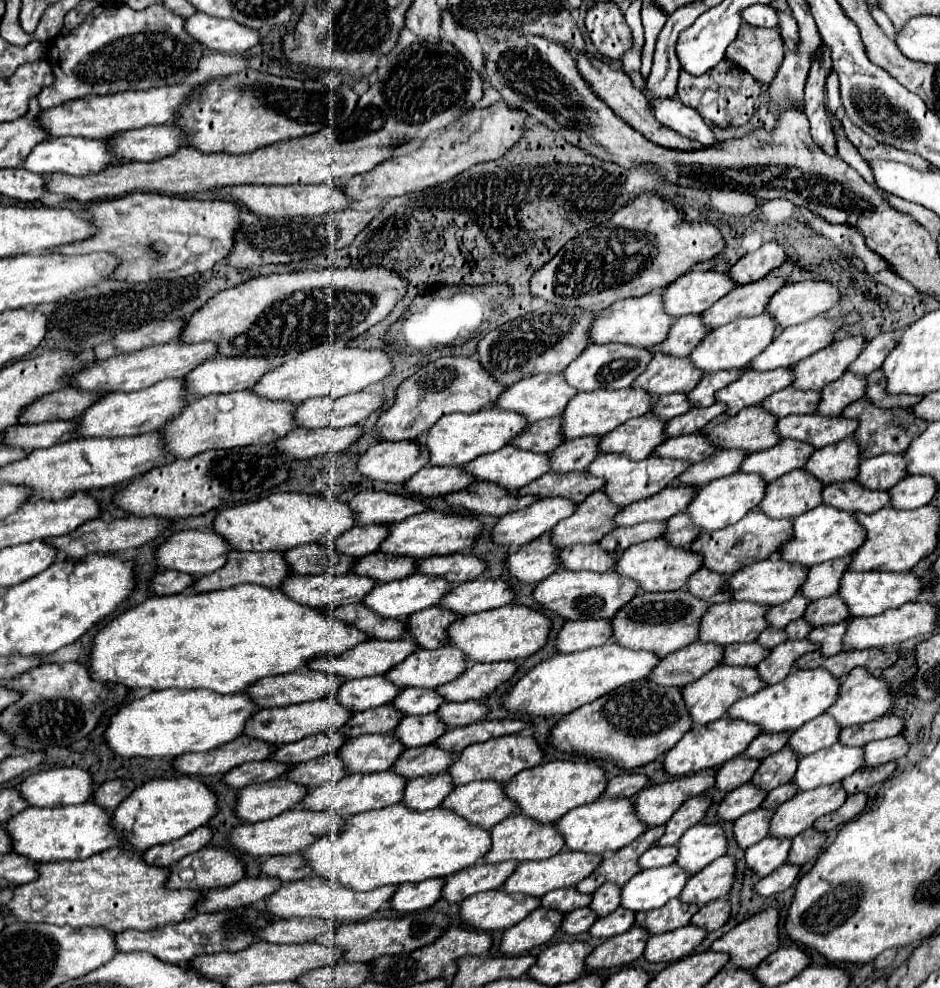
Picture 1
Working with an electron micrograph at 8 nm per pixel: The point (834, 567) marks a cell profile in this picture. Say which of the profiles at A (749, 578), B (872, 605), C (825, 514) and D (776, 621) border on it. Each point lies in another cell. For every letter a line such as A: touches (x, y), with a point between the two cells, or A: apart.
A: touches (804, 581)
B: touches (839, 581)
C: touches (828, 560)
D: touches (804, 596)

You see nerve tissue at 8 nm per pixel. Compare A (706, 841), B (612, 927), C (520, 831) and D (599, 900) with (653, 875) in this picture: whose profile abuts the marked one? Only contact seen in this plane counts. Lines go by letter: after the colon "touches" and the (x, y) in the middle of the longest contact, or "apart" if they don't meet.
A: touches (682, 868)
B: touches (628, 909)
C: apart
D: touches (619, 895)

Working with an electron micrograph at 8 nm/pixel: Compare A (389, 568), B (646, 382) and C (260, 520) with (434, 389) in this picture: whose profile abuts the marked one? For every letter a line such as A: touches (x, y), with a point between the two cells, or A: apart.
A: apart
B: apart
C: apart

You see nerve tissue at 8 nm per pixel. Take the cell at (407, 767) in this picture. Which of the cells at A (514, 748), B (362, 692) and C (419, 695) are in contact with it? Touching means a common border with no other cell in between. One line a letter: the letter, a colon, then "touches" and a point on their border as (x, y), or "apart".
A: touches (451, 762)
B: apart
C: apart

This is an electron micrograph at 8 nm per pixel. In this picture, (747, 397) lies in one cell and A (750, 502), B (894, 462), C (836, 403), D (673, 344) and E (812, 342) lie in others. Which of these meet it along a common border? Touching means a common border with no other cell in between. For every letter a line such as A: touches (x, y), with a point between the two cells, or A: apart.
A: apart
B: apart
C: apart
D: apart
E: touches (770, 369)

